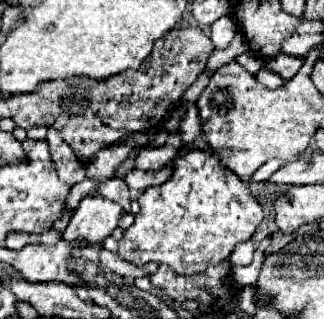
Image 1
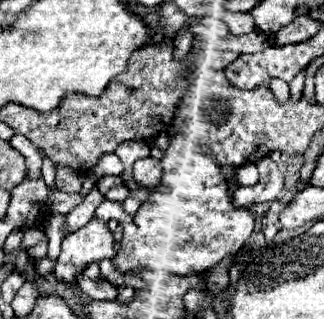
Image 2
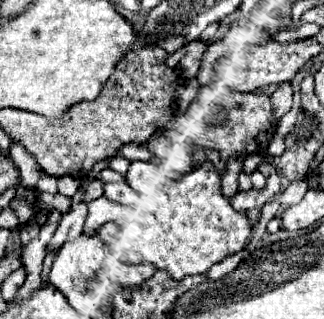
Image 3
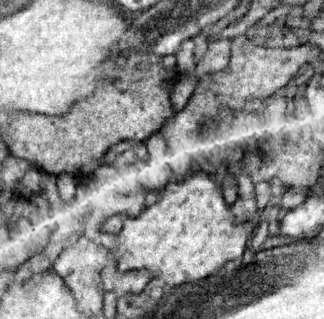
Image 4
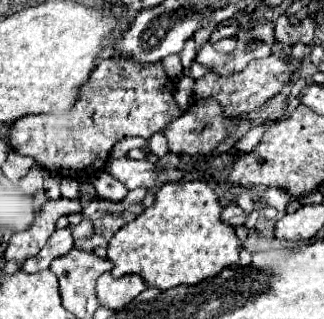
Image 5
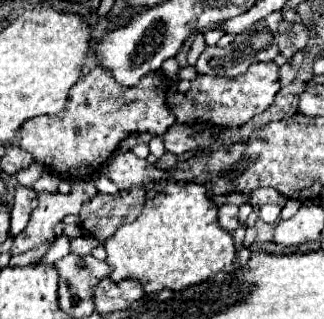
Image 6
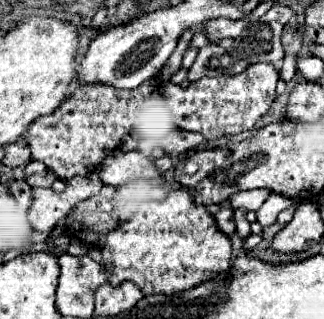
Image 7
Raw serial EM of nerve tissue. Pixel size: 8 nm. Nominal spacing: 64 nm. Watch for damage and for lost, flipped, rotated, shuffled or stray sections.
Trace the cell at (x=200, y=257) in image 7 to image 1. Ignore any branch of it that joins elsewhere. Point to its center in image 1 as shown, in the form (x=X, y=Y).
(x=192, y=222)

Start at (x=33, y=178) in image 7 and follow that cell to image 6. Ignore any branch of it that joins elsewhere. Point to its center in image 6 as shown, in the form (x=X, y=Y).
(x=48, y=183)

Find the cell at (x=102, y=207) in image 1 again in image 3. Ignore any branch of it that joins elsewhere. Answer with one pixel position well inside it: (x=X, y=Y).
(x=77, y=262)

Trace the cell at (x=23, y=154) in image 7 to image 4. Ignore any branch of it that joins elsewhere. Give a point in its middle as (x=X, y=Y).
(x=13, y=172)

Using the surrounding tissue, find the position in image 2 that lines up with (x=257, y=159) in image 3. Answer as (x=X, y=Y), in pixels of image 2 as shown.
(x=255, y=160)

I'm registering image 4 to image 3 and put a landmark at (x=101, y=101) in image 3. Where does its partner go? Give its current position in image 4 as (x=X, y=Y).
(x=100, y=98)

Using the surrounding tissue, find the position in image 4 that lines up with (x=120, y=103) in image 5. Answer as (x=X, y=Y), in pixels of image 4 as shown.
(x=116, y=105)

